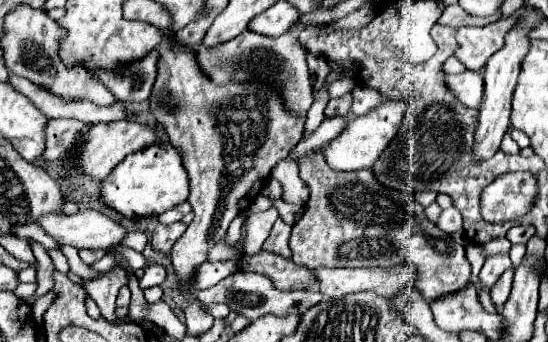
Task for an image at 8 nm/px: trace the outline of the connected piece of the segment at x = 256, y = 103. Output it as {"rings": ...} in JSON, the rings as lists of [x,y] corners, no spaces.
{"rings":[[[172,35],[158,45],[160,61],[158,61],[158,77],[150,95],[150,111],[154,119],[164,127],[172,145],[182,149],[184,165],[190,177],[190,197],[188,203],[194,211],[194,221],[188,225],[186,233],[172,247],[172,267],[180,279],[180,285],[188,283],[194,275],[196,267],[206,261],[208,249],[226,235],[226,229],[234,215],[248,209],[256,195],[268,181],[270,169],[288,153],[292,145],[300,141],[304,133],[304,117],[294,117],[284,113],[282,101],[274,89],[264,83],[226,83],[214,85],[200,69],[192,49],[174,47]]]}

